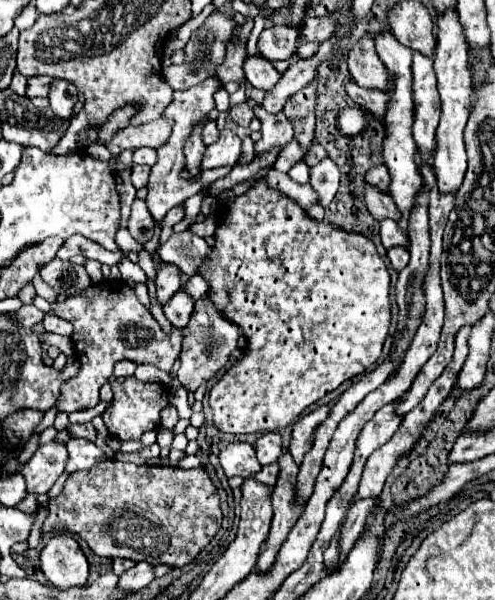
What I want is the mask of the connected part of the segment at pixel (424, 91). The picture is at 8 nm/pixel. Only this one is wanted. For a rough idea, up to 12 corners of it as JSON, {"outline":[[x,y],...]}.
{"outline":[[413,55],[413,139],[423,159],[441,115],[433,61]]}

